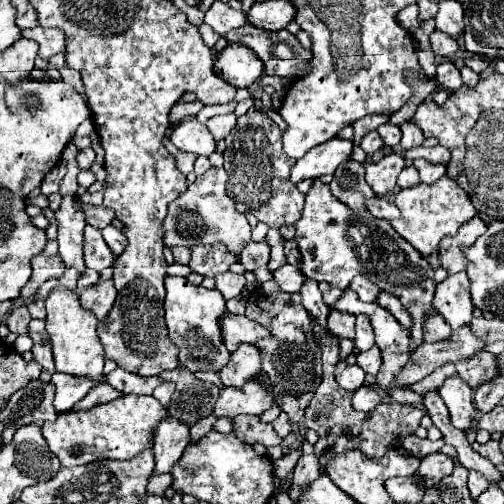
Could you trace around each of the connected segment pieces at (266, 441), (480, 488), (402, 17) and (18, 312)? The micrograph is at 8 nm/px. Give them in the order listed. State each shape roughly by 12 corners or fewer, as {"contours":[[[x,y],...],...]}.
{"contours":[[[236,416],[236,436],[248,444],[284,442],[258,416]],[[470,472],[468,490],[476,500],[486,488],[480,472]],[[406,6],[396,20],[402,28],[414,34],[420,26],[418,6]],[[26,306],[6,318],[10,332],[28,334],[30,314]]]}

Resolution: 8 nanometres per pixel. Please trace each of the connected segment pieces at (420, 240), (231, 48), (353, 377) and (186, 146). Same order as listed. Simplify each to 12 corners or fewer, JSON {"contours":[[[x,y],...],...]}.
{"contours":[[[448,176],[396,194],[394,230],[422,256],[478,212]],[[228,44],[214,70],[236,88],[248,88],[264,74],[260,58]],[[338,362],[336,382],[350,392],[364,384],[364,370]],[[198,120],[172,130],[176,148],[210,156],[216,148],[212,134]]]}

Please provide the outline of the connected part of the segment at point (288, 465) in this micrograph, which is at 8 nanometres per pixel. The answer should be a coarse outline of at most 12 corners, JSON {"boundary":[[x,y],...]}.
{"boundary":[[302,448],[273,462],[274,474],[284,480],[303,454]]}

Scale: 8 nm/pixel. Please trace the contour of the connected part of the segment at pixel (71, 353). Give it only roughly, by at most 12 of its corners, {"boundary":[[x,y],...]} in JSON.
{"boundary":[[66,288],[46,298],[56,370],[102,384],[96,316]]}

